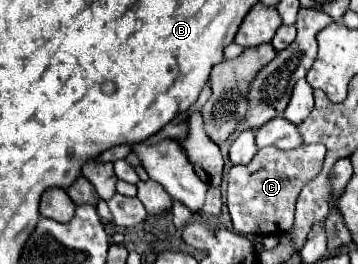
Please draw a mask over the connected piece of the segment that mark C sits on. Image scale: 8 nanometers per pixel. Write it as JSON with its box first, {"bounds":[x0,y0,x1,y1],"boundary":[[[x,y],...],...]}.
{"bounds":[227,144,325,236],"boundary":[[[303,144],[295,150],[261,148],[249,164],[233,166],[227,186],[227,208],[233,220],[233,228],[243,236],[281,234],[289,230],[293,226],[299,192],[321,172],[323,160],[325,146]]]}

